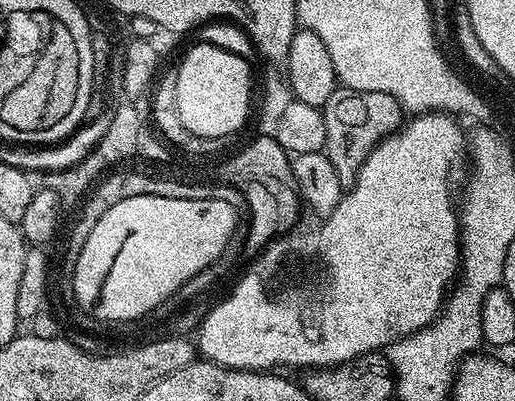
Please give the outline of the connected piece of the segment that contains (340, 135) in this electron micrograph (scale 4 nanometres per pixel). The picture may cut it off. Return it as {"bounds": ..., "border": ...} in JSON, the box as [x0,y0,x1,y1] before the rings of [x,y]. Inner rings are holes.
{"bounds":[322,85,406,185],"border":[[[343,85],[326,101],[322,108],[326,121],[326,145],[324,154],[330,157],[330,165],[338,172],[338,177],[346,185],[351,185],[358,177],[366,157],[390,135],[400,130],[406,119],[406,112],[390,93],[370,93],[350,89]]]}

